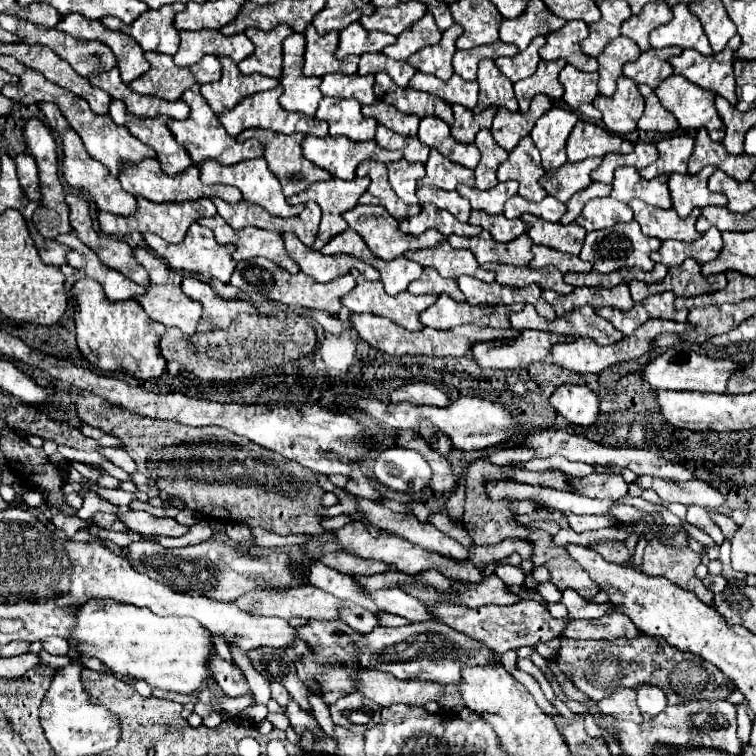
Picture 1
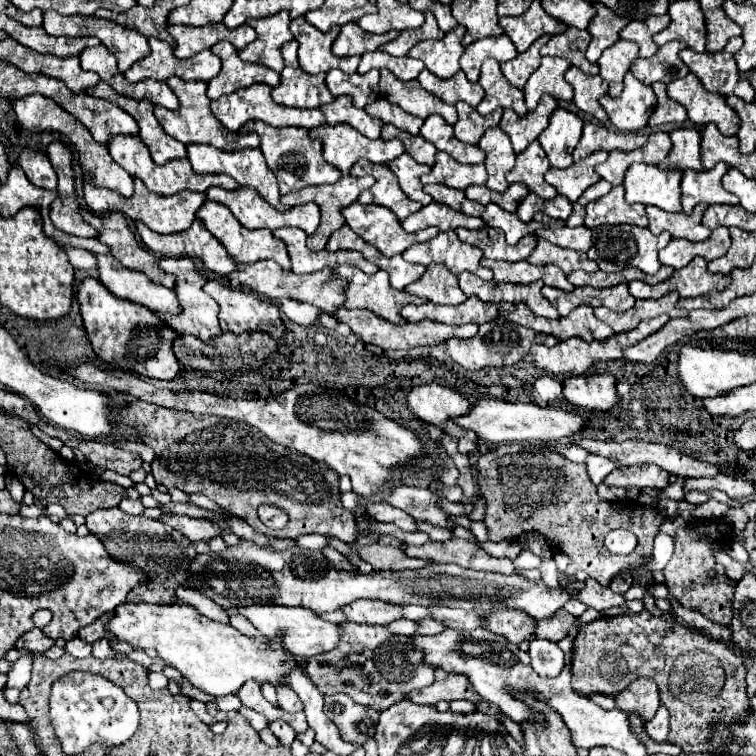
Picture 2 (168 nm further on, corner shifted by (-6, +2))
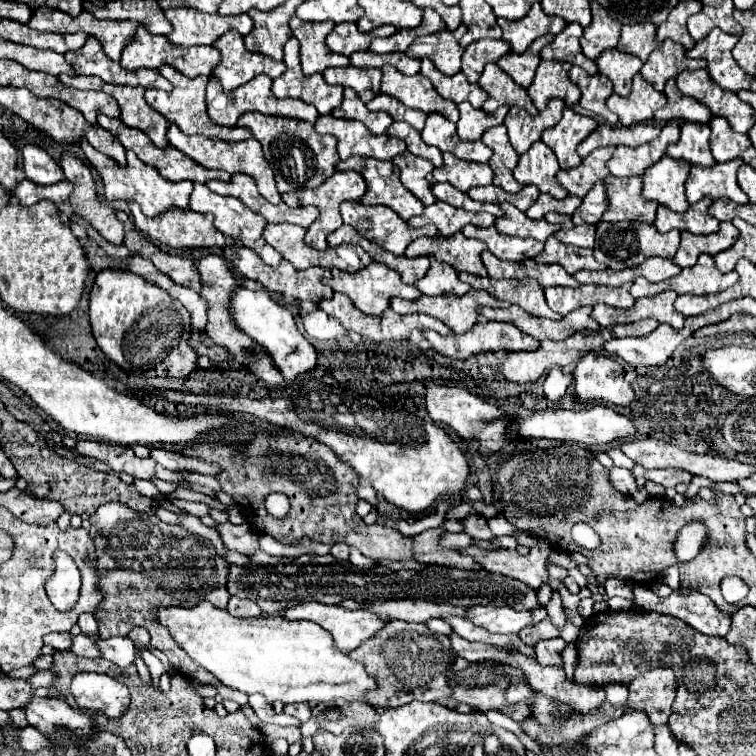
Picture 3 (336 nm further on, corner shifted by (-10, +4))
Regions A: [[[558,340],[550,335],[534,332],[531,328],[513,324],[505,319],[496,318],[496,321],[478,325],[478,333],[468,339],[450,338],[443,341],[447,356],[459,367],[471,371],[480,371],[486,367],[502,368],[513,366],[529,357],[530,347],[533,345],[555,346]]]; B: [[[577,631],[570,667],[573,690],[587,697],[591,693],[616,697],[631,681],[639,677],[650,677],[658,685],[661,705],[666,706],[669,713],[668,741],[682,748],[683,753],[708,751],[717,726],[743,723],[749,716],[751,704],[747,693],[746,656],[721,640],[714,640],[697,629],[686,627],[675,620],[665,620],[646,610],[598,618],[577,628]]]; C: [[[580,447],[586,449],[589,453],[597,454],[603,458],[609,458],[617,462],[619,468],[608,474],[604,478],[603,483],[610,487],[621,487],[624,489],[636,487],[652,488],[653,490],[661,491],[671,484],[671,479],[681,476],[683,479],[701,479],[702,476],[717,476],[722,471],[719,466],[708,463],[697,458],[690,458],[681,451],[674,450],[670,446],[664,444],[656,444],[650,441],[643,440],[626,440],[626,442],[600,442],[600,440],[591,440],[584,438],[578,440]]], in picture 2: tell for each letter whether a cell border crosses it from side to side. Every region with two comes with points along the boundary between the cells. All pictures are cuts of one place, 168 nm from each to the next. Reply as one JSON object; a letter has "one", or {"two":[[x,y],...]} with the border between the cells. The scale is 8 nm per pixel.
{"A":"one","B":"one","C":{"two":[[619,467],[634,463],[655,463],[672,477]]}}

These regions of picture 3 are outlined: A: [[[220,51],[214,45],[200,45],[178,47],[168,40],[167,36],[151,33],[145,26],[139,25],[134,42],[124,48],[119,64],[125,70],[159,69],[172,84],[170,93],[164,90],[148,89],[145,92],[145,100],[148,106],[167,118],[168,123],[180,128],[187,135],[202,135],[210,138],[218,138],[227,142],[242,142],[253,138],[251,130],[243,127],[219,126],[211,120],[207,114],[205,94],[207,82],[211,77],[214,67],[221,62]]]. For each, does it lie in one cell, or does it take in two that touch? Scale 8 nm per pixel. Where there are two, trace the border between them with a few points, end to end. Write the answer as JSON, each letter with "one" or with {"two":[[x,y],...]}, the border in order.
{"A":{"two":[[159,69],[162,65],[169,64],[190,77],[197,75],[208,77]]}}

